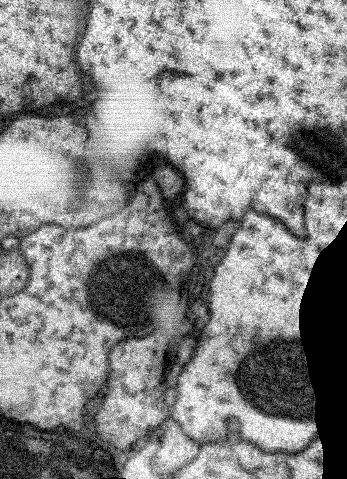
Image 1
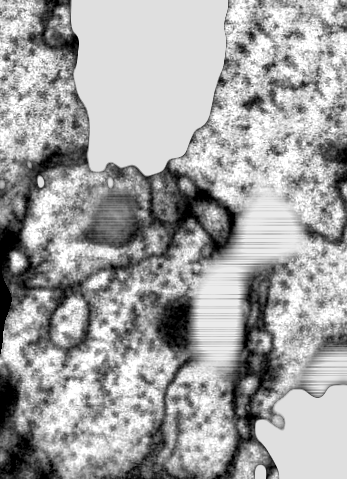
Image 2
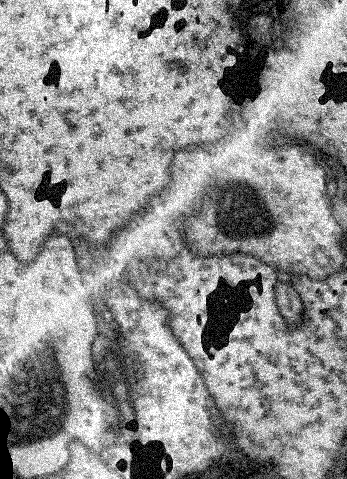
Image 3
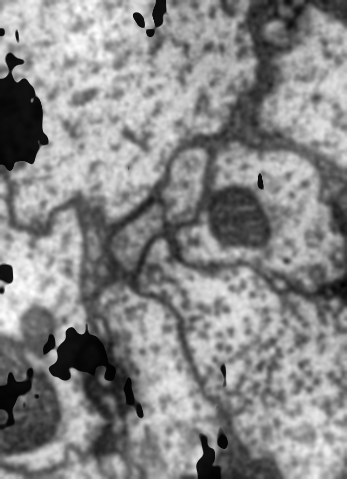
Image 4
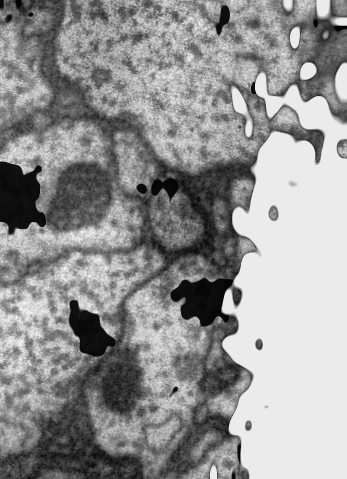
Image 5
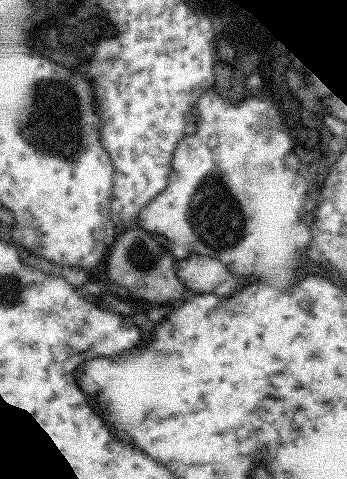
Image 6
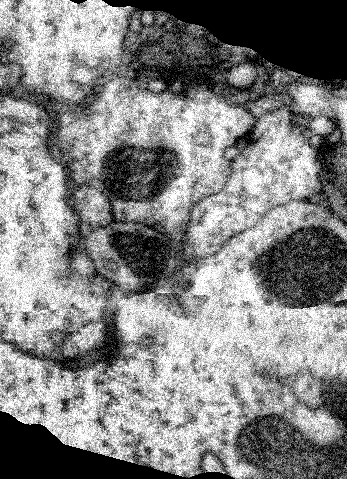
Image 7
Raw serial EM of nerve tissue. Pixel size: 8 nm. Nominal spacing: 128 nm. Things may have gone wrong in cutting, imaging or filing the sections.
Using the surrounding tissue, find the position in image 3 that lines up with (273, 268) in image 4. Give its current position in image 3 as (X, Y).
(278, 262)

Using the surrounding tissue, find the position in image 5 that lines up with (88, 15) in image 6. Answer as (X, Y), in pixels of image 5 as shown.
(24, 426)

